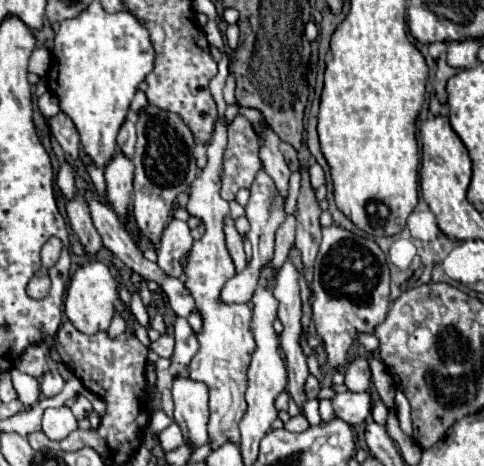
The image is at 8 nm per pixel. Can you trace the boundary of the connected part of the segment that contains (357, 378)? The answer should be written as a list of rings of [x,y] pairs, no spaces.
[[[357,358],[345,370],[345,386],[349,392],[369,392],[371,390],[371,370],[367,360]]]

